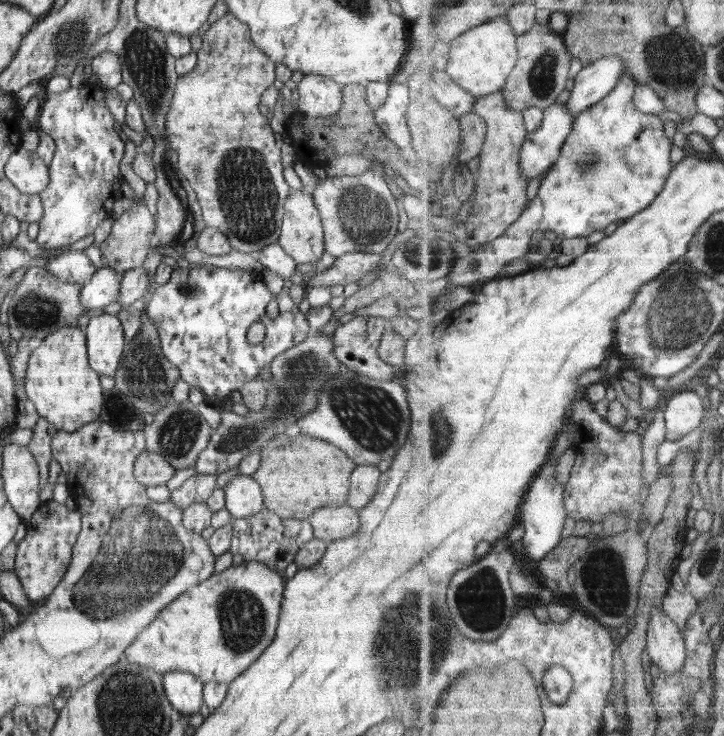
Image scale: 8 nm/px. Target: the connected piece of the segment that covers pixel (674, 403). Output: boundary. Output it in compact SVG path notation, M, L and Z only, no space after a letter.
M694 390L679 392L670 398L665 412L668 441L682 440L706 420L706 402Z

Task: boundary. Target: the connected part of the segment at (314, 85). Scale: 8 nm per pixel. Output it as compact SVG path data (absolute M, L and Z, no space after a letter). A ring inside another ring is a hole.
M306 74L295 86L298 111L308 117L329 117L342 106L341 85L327 77Z

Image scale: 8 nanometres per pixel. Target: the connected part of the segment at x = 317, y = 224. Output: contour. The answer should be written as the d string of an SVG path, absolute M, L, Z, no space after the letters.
M303 189L291 190L284 203L283 223L280 226L278 243L296 261L296 264L318 261L324 250L323 226L318 207L312 194Z

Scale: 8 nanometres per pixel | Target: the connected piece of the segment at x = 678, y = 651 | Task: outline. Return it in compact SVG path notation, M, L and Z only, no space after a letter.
M658 607L653 616L649 631L649 654L654 661L655 670L668 673L684 671L688 646L683 629L664 607Z

